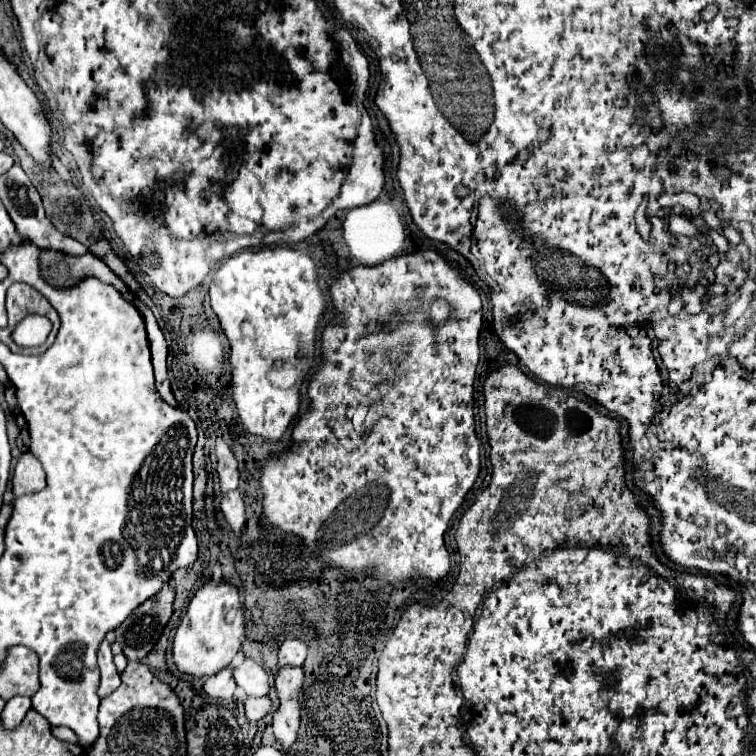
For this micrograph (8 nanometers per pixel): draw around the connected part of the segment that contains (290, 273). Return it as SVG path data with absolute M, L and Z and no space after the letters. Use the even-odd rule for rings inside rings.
M261 248L261 250L243 250L239 254L233 254L229 260L221 264L221 268L215 272L211 288L211 308L217 314L223 332L229 338L231 344L231 356L229 364L233 366L233 400L237 404L239 418L247 432L279 440L281 434L289 428L293 422L297 410L299 410L299 390L297 388L277 388L267 378L267 370L273 364L283 362L295 362L300 360L301 348L313 344L315 330L319 324L321 314L325 312L325 300L321 294L321 288L317 284L317 274L313 260L297 250L291 248Z

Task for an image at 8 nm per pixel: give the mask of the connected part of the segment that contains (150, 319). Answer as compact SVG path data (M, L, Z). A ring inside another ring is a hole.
M135 294L133 300L137 300L137 304L141 304L141 314L145 318L145 326L147 326L147 334L149 334L149 346L151 346L151 358L153 358L153 368L155 368L155 386L159 390L159 394L163 396L163 400L171 406L177 406L177 400L173 396L173 390L169 386L169 378L167 378L167 344L165 344L165 336L161 332L161 328L157 326L157 320L151 312L149 306L145 306Z

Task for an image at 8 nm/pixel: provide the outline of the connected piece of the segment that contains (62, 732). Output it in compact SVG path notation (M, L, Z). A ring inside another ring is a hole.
M52 727L51 733L59 740L66 741L69 743L77 743L76 734L67 727Z

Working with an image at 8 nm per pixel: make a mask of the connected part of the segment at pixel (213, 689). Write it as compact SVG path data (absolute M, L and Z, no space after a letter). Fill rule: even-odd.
M225 668L221 672L217 672L215 676L209 676L203 680L203 692L209 698L215 700L229 700L233 698L235 692L235 680L233 680L233 668Z

